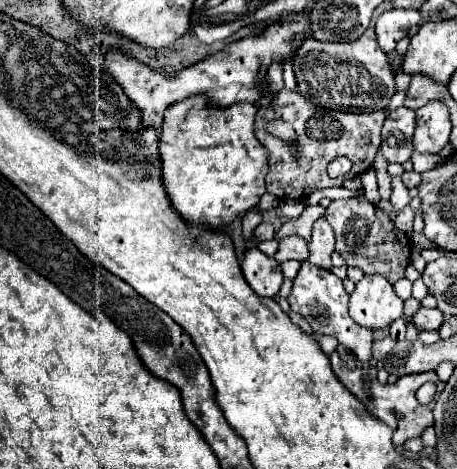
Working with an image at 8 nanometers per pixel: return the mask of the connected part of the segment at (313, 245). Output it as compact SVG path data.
M325 218L313 224L313 238L309 242L309 262L319 268L331 268L331 254L335 250L335 234Z

